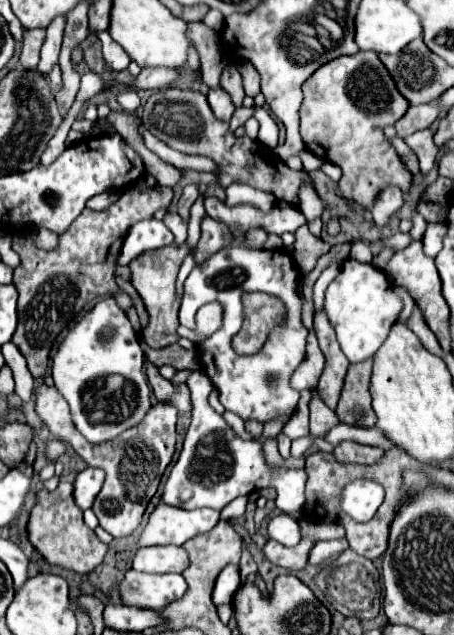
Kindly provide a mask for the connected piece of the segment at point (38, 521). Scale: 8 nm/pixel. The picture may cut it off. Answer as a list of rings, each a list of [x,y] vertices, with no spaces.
[[[65,480],[59,482],[55,492],[47,492],[43,488],[37,494],[37,504],[31,510],[27,530],[31,544],[49,560],[49,564],[57,564],[79,574],[89,574],[91,570],[95,570],[109,552],[109,548],[103,542],[99,542],[97,534],[83,524],[83,512],[73,502],[73,486]]]

